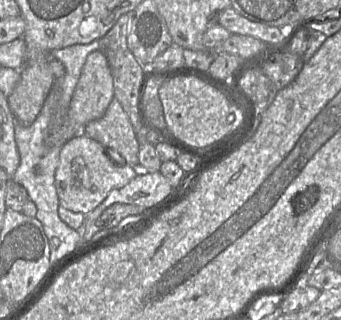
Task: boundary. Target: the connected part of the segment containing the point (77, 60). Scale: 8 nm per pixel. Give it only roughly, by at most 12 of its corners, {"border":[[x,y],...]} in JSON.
{"border":[[99,40],[50,52],[65,67],[56,79],[61,105],[70,104],[87,56]]}

